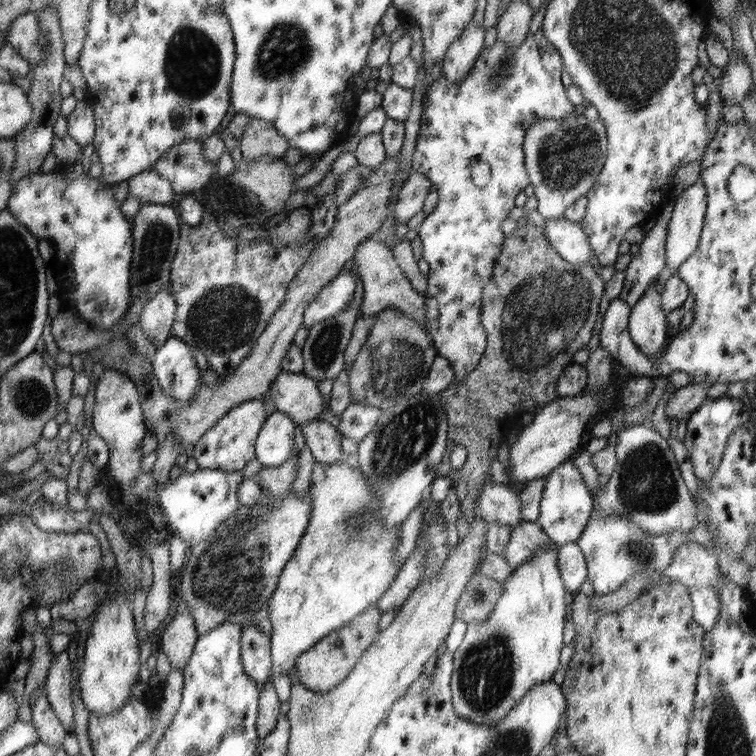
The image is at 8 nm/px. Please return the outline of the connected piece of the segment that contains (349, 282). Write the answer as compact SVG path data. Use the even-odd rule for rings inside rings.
M342 270L322 287L320 293L314 297L304 315L304 326L310 328L326 318L330 318L344 311L347 304L353 299L358 281L351 271Z

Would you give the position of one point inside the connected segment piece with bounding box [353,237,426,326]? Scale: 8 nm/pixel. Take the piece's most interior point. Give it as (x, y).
(385, 286)

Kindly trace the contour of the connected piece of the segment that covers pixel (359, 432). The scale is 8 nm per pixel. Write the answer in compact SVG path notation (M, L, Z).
M351 403L340 415L339 432L356 442L362 442L376 426L381 409L375 406Z

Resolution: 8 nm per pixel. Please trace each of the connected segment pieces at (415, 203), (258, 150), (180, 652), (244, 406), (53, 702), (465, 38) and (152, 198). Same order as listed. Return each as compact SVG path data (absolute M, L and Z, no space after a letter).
M414 171L406 178L406 184L402 186L397 205L394 206L394 215L397 216L398 222L407 224L412 217L423 210L430 186L431 181L418 172Z
M250 117L243 135L238 140L243 160L250 162L260 157L284 157L290 145L289 139L270 123Z
M173 591L173 600L180 603L174 618L162 629L159 650L168 656L172 669L180 669L180 673L183 673L193 654L198 636L189 608L183 602L181 594Z
M261 399L243 402L230 409L212 429L206 432L204 438L189 450L189 454L196 459L200 469L240 471L254 458L254 442L257 442L256 436L259 436L267 419L268 411L265 410L265 402L261 402Z
M68 650L54 654L54 659L50 664L48 678L43 688L46 690L50 707L55 710L66 733L73 733L75 722L71 690L74 683Z
M469 23L469 28L449 46L445 54L444 68L441 72L452 83L462 82L474 63L479 59L480 53L484 46L484 36L486 30L483 25L478 27L474 23Z
M153 170L130 178L128 188L130 196L136 196L141 205L170 205L176 193L169 180Z

